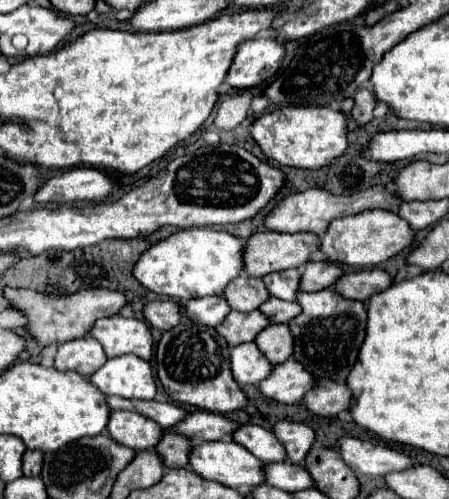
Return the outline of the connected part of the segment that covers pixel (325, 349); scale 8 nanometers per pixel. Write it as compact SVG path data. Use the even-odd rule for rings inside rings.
M324 288L320 292L298 292L298 302L302 306L300 316L296 316L292 322L288 322L290 332L294 336L294 352L292 358L300 360L308 372L316 380L336 380L344 382L346 376L350 374L358 348L364 340L364 328L366 328L366 308L362 302L350 300L350 310L348 310L348 300L336 294L332 288Z

